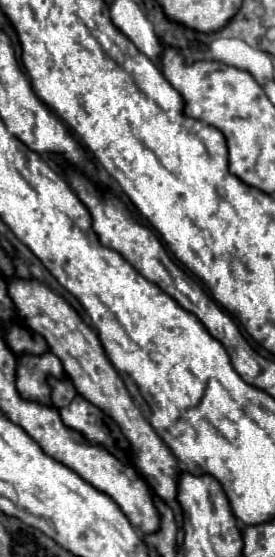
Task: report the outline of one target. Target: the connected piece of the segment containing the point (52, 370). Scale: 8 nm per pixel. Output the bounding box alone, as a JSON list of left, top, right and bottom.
[16,352,66,406]

